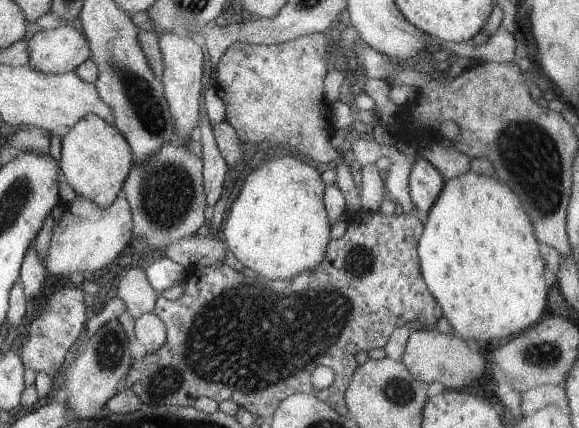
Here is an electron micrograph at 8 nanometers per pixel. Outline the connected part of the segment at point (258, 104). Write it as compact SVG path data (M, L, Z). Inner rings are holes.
M323 32L309 33L300 37L273 45L257 45L255 43L230 44L216 62L214 82L215 94L224 104L225 121L235 130L241 142L269 142L276 146L287 144L295 148L299 154L315 162L326 162L333 165L341 158L341 149L331 146L329 130L334 127L329 122L329 103L322 100L323 78L329 70L327 56L331 48L330 38Z

